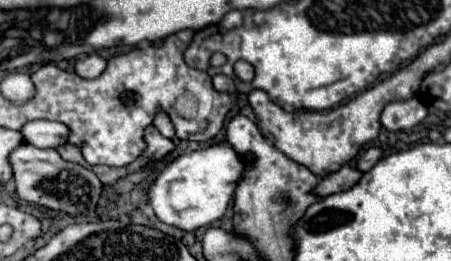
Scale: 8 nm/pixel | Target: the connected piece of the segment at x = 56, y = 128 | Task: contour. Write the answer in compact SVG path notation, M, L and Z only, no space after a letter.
M33 120L21 128L21 134L27 144L33 144L37 148L57 148L67 142L69 128L61 122Z

